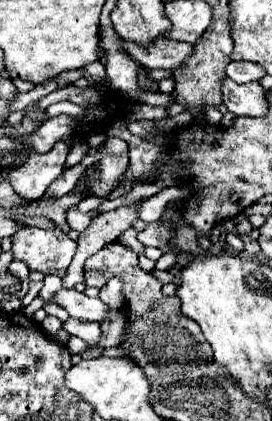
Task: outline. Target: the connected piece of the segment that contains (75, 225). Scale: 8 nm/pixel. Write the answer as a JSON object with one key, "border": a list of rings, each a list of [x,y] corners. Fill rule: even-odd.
{"border":[[[77,207],[67,209],[67,223],[69,223],[71,229],[75,229],[75,231],[79,231],[79,233],[89,227],[89,223],[91,223],[93,217],[95,217],[95,210],[81,213]]]}

